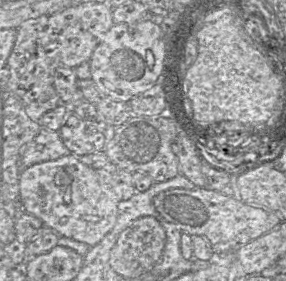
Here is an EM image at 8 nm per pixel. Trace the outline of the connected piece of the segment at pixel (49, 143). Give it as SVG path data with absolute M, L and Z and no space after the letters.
M42 128L37 136L21 150L19 172L33 164L74 155L62 142L58 131Z

